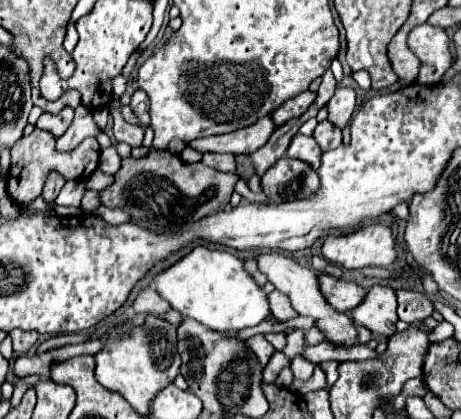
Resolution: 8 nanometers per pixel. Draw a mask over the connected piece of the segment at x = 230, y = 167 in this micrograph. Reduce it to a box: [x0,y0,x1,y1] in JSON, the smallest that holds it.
[203,152,235,172]

